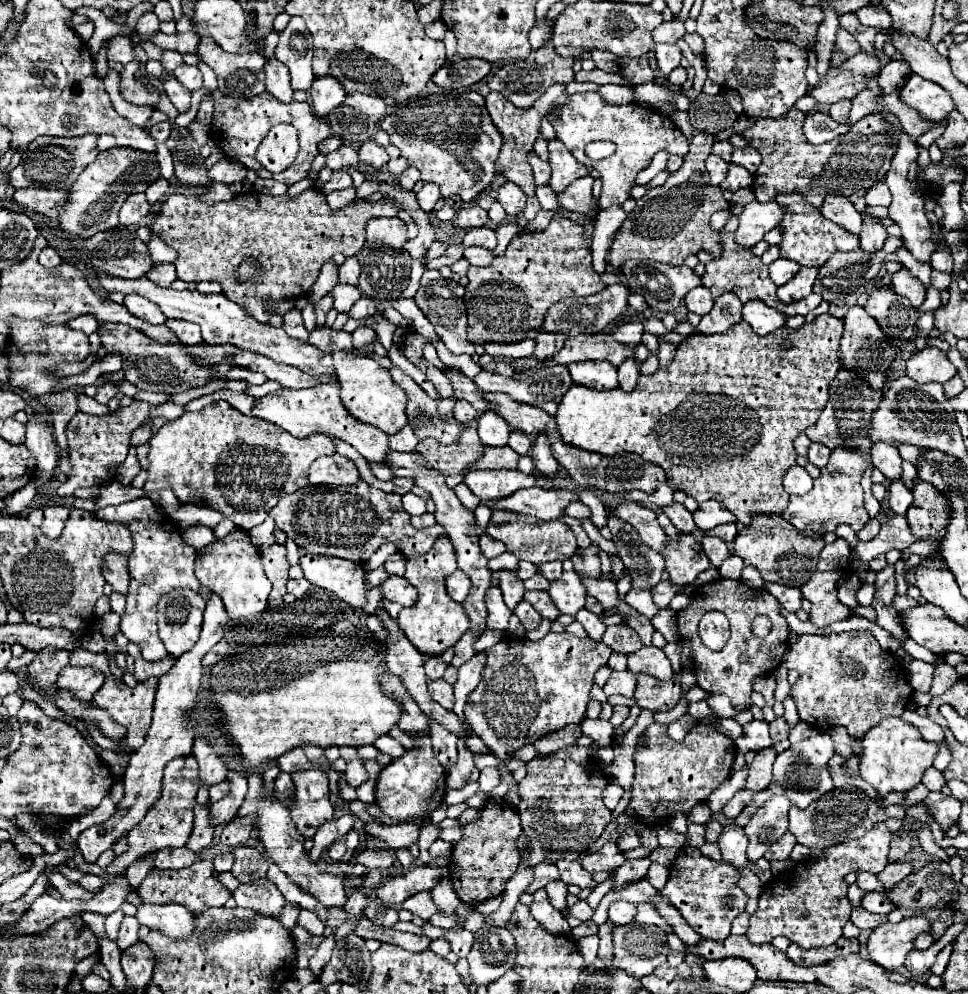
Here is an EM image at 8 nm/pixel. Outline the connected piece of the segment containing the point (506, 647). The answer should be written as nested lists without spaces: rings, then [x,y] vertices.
[[[546,633],[538,641],[502,639],[488,649],[482,681],[468,695],[466,721],[472,731],[500,759],[502,769],[512,751],[534,743],[566,725],[584,721],[594,673],[606,665],[612,649],[590,637],[574,637],[570,633]]]

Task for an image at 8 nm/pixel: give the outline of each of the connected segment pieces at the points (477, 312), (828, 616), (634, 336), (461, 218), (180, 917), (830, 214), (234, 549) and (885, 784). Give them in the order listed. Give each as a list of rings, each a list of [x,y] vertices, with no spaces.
[[[556,215],[544,231],[514,237],[504,255],[496,257],[490,267],[470,267],[464,295],[468,339],[476,345],[488,341],[518,343],[528,331],[544,323],[548,307],[562,297],[600,293],[604,283],[592,269],[592,255],[582,231],[582,225]]]
[[[836,539],[820,553],[818,571],[802,585],[802,595],[812,603],[810,621],[818,627],[826,627],[834,621],[850,617],[850,609],[836,599],[836,583],[848,573],[850,547],[844,539]]]
[[[636,321],[636,323],[626,323],[626,325],[618,327],[612,333],[612,337],[616,341],[626,343],[626,345],[640,345],[642,343],[642,333],[644,333],[644,327],[642,327],[642,323]]]
[[[476,203],[472,205],[464,205],[456,219],[452,221],[454,227],[458,229],[468,229],[468,227],[484,227],[488,223],[488,213],[484,209],[480,209]]]
[[[142,903],[138,907],[136,919],[140,925],[146,925],[154,931],[162,931],[162,935],[178,941],[190,939],[190,935],[194,933],[192,913],[178,903],[166,903],[166,905]]]
[[[826,195],[824,203],[820,207],[820,213],[828,221],[844,227],[850,233],[856,233],[858,235],[860,229],[862,229],[862,215],[854,209],[854,205],[848,201],[848,197],[842,197],[842,195]]]
[[[234,527],[234,531],[230,531],[224,539],[216,539],[214,543],[200,549],[200,555],[196,555],[194,573],[204,587],[222,599],[230,619],[246,619],[266,609],[266,599],[272,585],[264,575],[260,553],[250,543],[250,535],[244,529]]]
[[[882,719],[872,727],[862,739],[862,755],[858,759],[860,777],[870,783],[880,797],[886,797],[892,791],[910,791],[922,781],[922,775],[932,767],[938,743],[928,743],[920,737],[920,731],[900,719]]]

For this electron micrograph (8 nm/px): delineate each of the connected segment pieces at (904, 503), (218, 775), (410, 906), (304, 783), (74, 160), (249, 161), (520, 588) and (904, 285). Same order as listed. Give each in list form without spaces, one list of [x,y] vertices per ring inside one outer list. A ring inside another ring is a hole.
[[[894,481],[890,483],[888,487],[888,493],[890,493],[890,509],[896,513],[896,515],[906,515],[910,503],[912,503],[912,491],[906,489],[902,485],[902,481]]]
[[[204,739],[194,741],[194,757],[198,761],[198,777],[200,785],[216,785],[226,779],[226,767],[218,755],[214,755],[212,745]]]
[[[422,891],[420,895],[412,895],[410,899],[406,899],[402,903],[402,909],[412,911],[416,917],[420,917],[424,921],[428,921],[438,911],[438,907],[434,905],[434,901],[430,899],[430,895],[426,891]]]
[[[318,769],[292,773],[296,785],[296,801],[290,811],[298,831],[304,837],[314,837],[324,821],[332,819],[334,807],[330,803],[328,775]]]
[[[82,135],[82,137],[38,137],[30,143],[30,147],[22,153],[22,159],[16,169],[10,171],[12,187],[46,187],[46,189],[66,189],[78,179],[78,175],[90,165],[98,155],[98,135]]]
[[[264,91],[262,95],[256,95],[252,99],[232,99],[232,97],[222,97],[214,101],[214,119],[212,119],[212,139],[216,141],[216,145],[232,159],[240,161],[246,169],[252,169],[258,173],[258,177],[262,179],[276,179],[282,181],[286,185],[292,185],[300,179],[304,179],[308,175],[308,171],[312,169],[312,161],[314,157],[320,153],[318,145],[330,135],[330,127],[328,123],[314,115],[312,107],[308,103],[282,103],[278,99],[274,99],[268,91]],[[278,123],[290,123],[298,129],[298,137],[300,137],[300,153],[296,157],[296,161],[282,173],[268,173],[256,159],[254,153],[260,145],[260,141],[266,137],[266,133],[278,125]]]
[[[498,571],[498,577],[500,577],[500,589],[504,593],[504,603],[512,611],[522,601],[522,595],[526,589],[522,581],[516,577],[516,573],[512,571]]]
[[[900,269],[898,273],[894,273],[892,289],[894,289],[898,295],[908,297],[914,309],[918,309],[918,307],[924,303],[924,299],[926,299],[926,287],[924,287],[924,285],[920,283],[920,279],[914,277],[908,269]]]

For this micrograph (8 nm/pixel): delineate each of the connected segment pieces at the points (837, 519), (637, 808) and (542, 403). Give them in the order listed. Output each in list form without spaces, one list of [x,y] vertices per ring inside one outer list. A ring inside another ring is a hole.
[[[836,447],[830,455],[828,465],[822,467],[820,477],[814,479],[812,491],[808,491],[806,495],[802,495],[798,499],[792,499],[792,495],[790,495],[790,503],[788,503],[786,511],[782,513],[782,517],[786,521],[790,521],[796,529],[812,531],[818,535],[832,533],[842,523],[850,525],[858,533],[864,527],[864,523],[870,519],[864,509],[862,487],[860,487],[860,479],[864,475],[864,471],[870,467],[870,463],[872,461],[870,461],[868,451],[862,453],[860,449]]]
[[[652,723],[642,733],[642,743],[636,747],[634,763],[636,777],[630,787],[630,803],[626,811],[646,819],[649,824],[660,824],[674,813],[690,815],[690,809],[704,803],[708,795],[722,785],[734,763],[736,751],[730,737],[720,733],[712,723],[694,725],[682,741],[668,737],[668,727]]]
[[[550,365],[534,369],[526,379],[520,377],[502,377],[496,373],[482,371],[474,377],[474,383],[482,391],[504,391],[510,393],[516,401],[534,405],[554,415],[560,399],[572,387],[572,377],[568,367]]]

